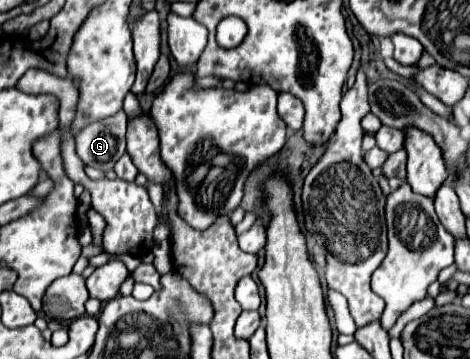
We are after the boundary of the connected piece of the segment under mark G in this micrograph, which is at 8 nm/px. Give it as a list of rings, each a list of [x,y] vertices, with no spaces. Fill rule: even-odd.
[[[123,111],[105,119],[105,123],[93,123],[75,137],[75,153],[83,165],[109,171],[125,153],[125,129],[127,117]]]

